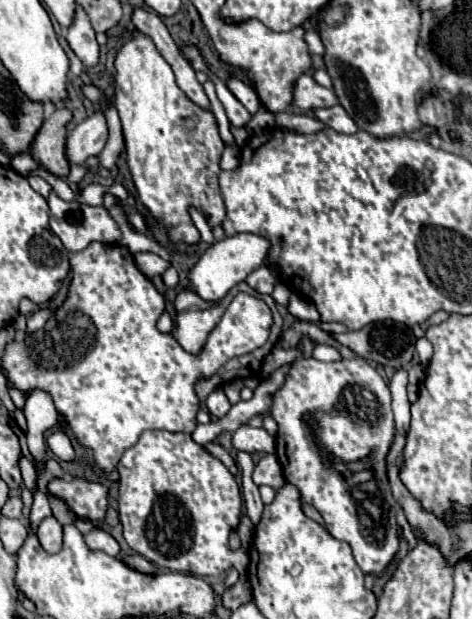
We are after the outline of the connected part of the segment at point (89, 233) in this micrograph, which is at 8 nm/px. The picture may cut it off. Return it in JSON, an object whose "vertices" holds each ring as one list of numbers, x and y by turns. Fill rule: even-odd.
{"vertices":[[55,192,49,194,47,204,49,204,49,210,51,210,49,226,61,238,63,246,69,252,79,252,79,250,87,248,91,242,115,244,121,238,121,232,119,232,115,220,109,216,105,206,89,206,89,204,83,204,83,202,65,202]]}

